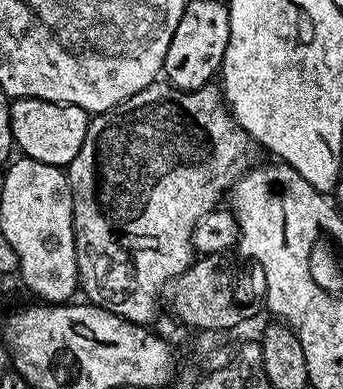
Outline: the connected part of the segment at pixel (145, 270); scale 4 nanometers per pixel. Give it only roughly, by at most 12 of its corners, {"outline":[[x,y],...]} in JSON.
{"outline":[[214,87],[90,117],[79,286],[150,325],[261,148]]}

